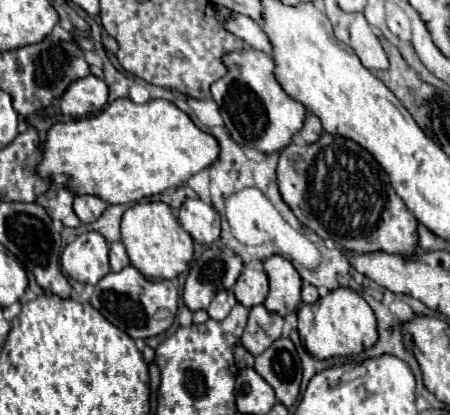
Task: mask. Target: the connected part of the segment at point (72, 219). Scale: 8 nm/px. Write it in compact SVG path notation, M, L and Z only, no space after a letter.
M48 190L36 202L46 208L52 220L58 220L68 228L78 228L80 220L72 210L72 200L74 200L74 194L70 190Z

